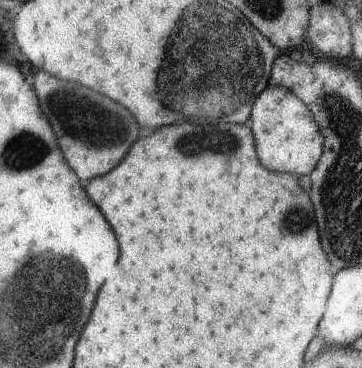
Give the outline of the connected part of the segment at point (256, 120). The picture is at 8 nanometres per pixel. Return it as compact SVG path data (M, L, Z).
M267 85L255 99L247 124L253 131L260 163L269 168L270 171L275 173L291 173L299 178L302 175L310 175L315 170L324 149L324 136L309 107L289 89Z

